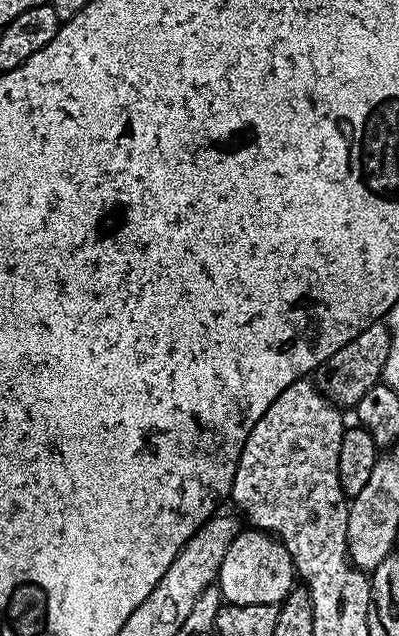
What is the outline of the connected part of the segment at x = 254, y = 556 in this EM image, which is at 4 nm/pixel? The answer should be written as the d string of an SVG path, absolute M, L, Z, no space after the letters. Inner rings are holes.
M242 528L232 540L218 569L216 590L223 594L232 606L268 604L278 606L296 586L296 571L290 553L277 537L264 530Z

